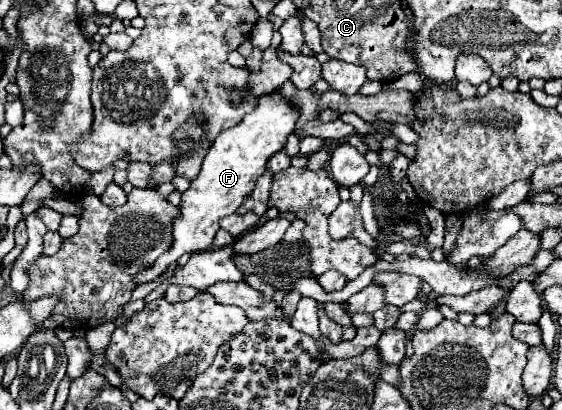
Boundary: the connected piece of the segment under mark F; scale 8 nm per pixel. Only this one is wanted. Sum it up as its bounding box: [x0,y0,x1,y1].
[134,91,298,285]

